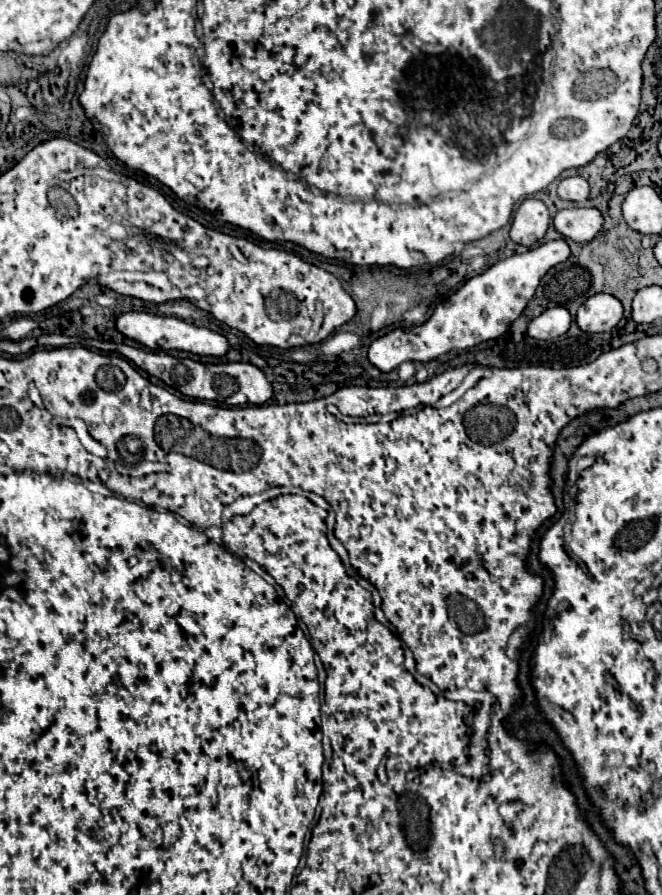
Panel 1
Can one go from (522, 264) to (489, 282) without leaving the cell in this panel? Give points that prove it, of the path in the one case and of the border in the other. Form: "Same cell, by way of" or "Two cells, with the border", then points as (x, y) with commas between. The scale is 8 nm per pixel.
Same cell, by way of (505, 273)

